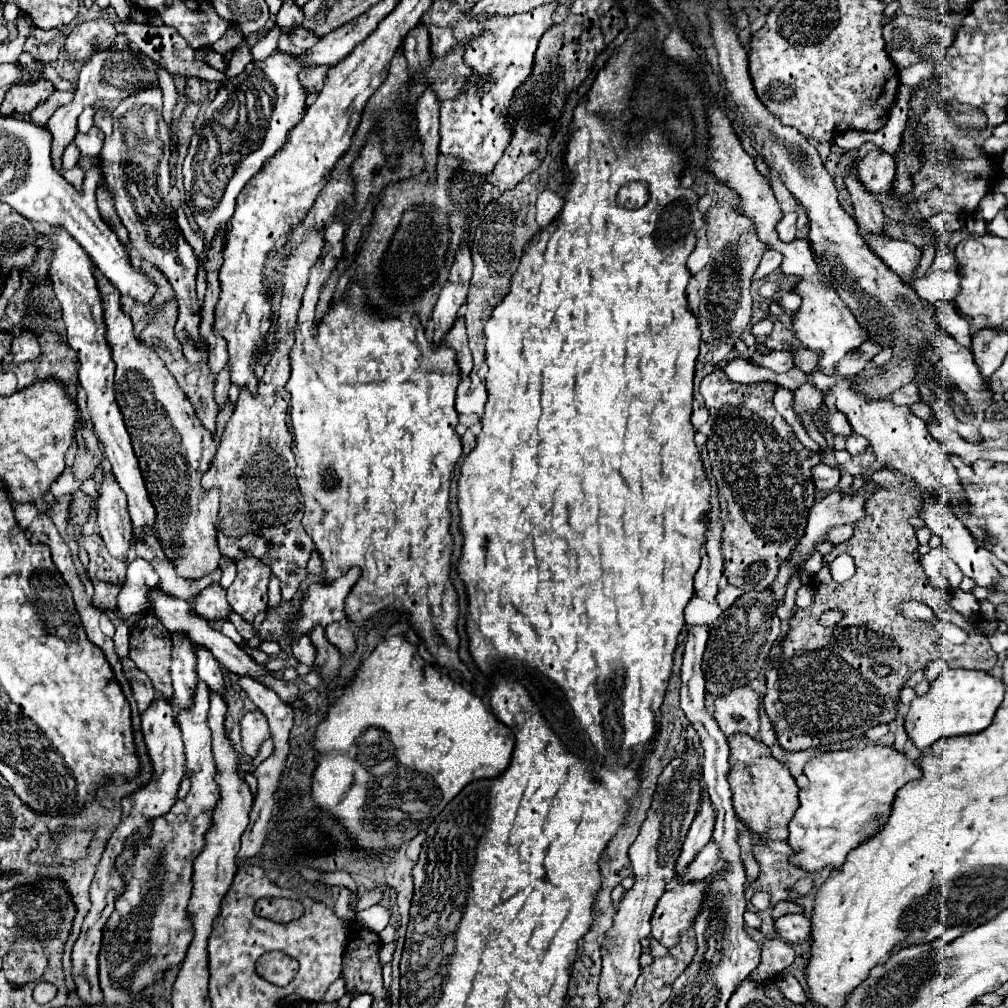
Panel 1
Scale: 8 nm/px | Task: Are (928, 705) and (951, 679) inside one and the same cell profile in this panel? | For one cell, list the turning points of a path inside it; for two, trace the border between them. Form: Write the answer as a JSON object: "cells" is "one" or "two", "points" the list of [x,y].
{"cells":"one","points":[[930,708]]}

